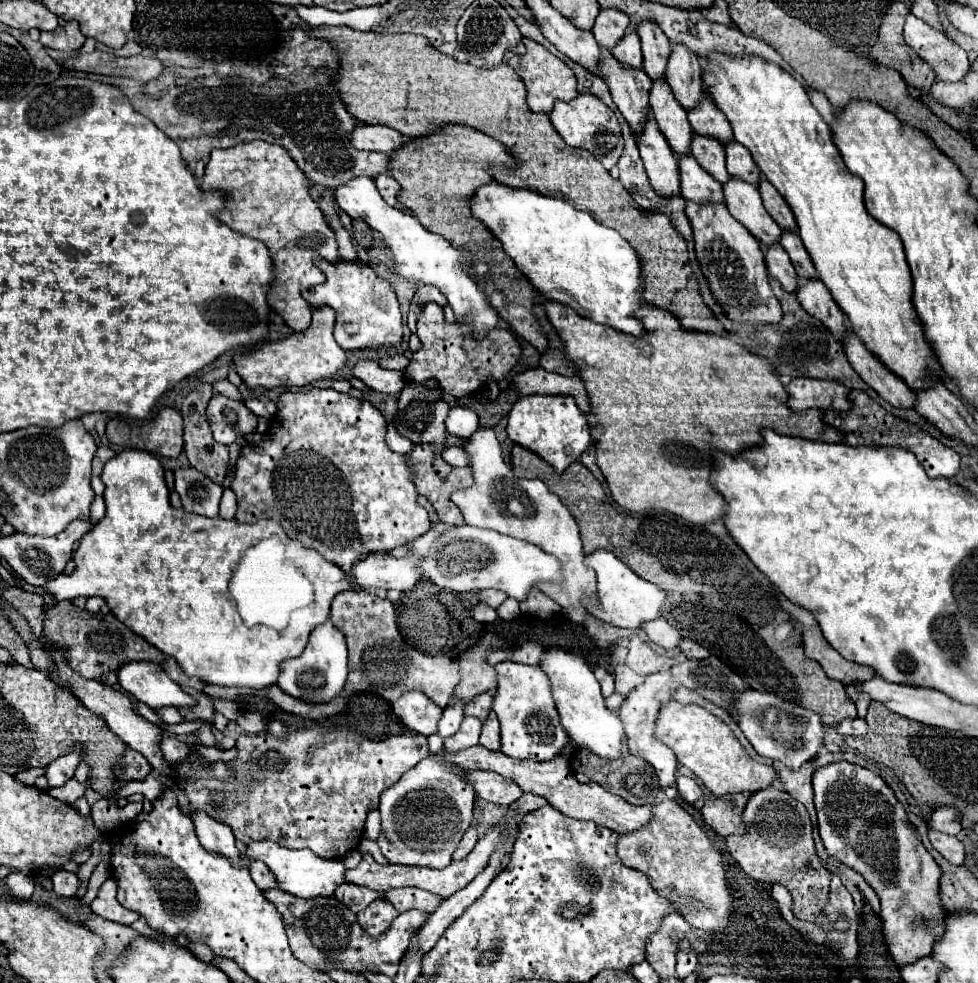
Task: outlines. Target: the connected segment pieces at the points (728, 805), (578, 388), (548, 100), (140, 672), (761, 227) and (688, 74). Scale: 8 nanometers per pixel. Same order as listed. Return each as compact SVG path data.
M734 793L726 797L708 797L702 807L704 821L722 837L744 833L742 811L752 793Z
M542 367L530 369L520 373L514 379L516 389L520 391L520 395L534 395L534 393L550 393L550 395L572 395L578 403L578 407L582 409L582 413L592 413L592 403L588 399L586 387L582 383L582 379L578 375L572 377L564 377L558 373L550 373Z
M524 37L524 45L526 45L526 53L524 55L516 55L516 53L506 53L504 59L514 67L514 71L518 73L518 77L526 83L526 89L528 89L528 107L536 113L540 111L552 111L554 103L558 99L562 101L568 101L568 99L574 99L578 95L578 81L572 73L572 69L562 61L558 59L556 55L552 55L546 47L542 47L540 43L532 41L532 39L526 39Z
M132 661L126 663L122 669L118 669L118 683L126 693L136 697L140 703L148 705L150 709L162 709L162 707L194 707L194 697L186 693L178 683L174 683L168 673L162 669L162 665L152 661Z
M730 177L728 183L722 187L724 187L724 201L730 215L736 221L740 221L744 227L748 227L748 231L762 245L770 245L780 239L782 229L764 209L758 187L738 177Z
M672 43L666 65L666 81L684 109L692 109L698 103L702 91L702 69L694 51L682 47L682 43Z

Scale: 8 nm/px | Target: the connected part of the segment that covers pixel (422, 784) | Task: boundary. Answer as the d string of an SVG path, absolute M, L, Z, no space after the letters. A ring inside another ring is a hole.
M464 717L460 729L444 741L446 753L422 759L414 769L402 775L398 783L394 783L380 795L382 831L376 843L390 863L442 869L452 861L452 853L456 851L464 831L472 823L476 795L466 781L468 769L452 763L448 755L478 745L480 729L482 723L478 719Z

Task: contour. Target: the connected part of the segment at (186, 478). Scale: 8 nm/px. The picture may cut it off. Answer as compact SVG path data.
M180 467L174 471L176 493L182 499L182 507L196 515L216 517L222 497L222 487L210 481L194 467Z

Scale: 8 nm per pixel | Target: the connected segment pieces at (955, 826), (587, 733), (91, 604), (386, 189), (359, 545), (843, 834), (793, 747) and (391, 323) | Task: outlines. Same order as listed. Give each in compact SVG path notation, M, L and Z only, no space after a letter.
M940 807L932 813L932 817L928 819L928 827L946 835L956 835L962 825L960 825L960 817L958 811L950 809L950 807Z
M550 649L542 659L542 667L552 683L552 695L560 713L560 723L568 731L572 747L590 749L592 753L608 761L620 759L624 741L622 719L618 719L616 711L606 707L606 701L600 693L600 683L596 681L588 663L582 657L566 653L562 649Z
M90 597L90 599L86 601L86 609L88 609L90 613L110 613L110 607L104 603L102 597Z
M378 175L378 177L374 179L374 183L376 183L380 195L384 197L384 201L386 201L388 205L396 205L396 203L398 203L396 197L398 197L398 193L400 193L400 185L398 185L398 181L396 181L394 177L390 177L390 175Z
M312 387L308 391L298 391L298 393L282 393L278 397L278 413L274 415L268 433L252 449L246 445L244 447L244 453L238 459L236 477L234 477L232 485L230 485L230 489L236 493L236 499L238 499L236 521L238 523L254 523L262 515L268 517L268 519L274 519L274 521L278 521L284 527L284 531L286 531L286 535L290 539L298 539L304 547L310 547L310 549L320 551L320 555L324 559L336 563L346 575L350 575L352 569L354 569L354 565L360 559L364 559L366 555L372 555L372 553L388 553L388 551L392 551L392 549L396 549L400 545L408 545L408 543L416 541L420 535L424 535L430 529L428 513L416 501L418 491L416 491L416 485L412 481L414 479L414 467L412 467L410 459L406 455L402 455L402 453L394 453L386 445L386 427L388 427L388 423L386 423L384 415L370 401L354 399L348 393L338 393L334 389L318 389L318 387Z
M838 761L816 769L812 783L814 783L814 805L818 813L818 831L824 849L830 857L836 857L840 863L858 871L866 879L866 883L874 887L882 905L880 917L882 917L884 939L894 961L898 965L906 965L918 961L924 955L930 955L934 943L938 943L946 927L946 909L942 907L940 899L942 871L922 845L918 831L912 827L894 791L884 783L880 775L848 761Z
M754 689L738 695L734 707L738 707L740 713L738 725L758 755L780 761L792 769L800 769L806 761L818 757L818 751L824 745L824 729L816 713L792 701L782 701L774 693L760 693Z
M316 259L316 265L324 271L326 283L316 285L302 295L314 309L330 305L336 311L334 337L342 349L380 349L402 343L404 331L400 305L388 281L380 279L370 267L362 265L360 261L328 263L324 259Z

